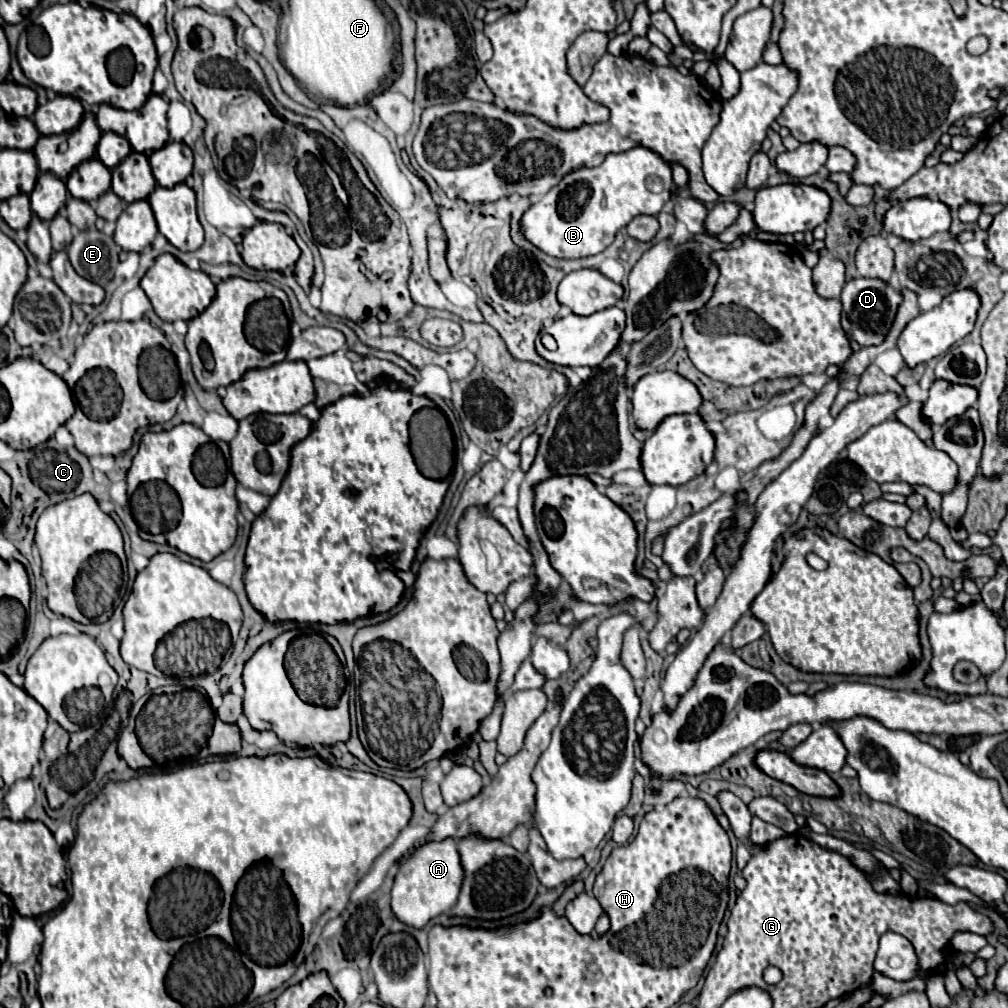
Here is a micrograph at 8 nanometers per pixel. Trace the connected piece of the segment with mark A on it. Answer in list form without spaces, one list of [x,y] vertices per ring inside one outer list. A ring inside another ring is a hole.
[[[444,839],[440,843],[428,843],[416,849],[406,861],[402,861],[392,887],[392,913],[398,921],[408,927],[422,929],[430,919],[448,913],[458,899],[462,885],[462,865],[454,839]]]

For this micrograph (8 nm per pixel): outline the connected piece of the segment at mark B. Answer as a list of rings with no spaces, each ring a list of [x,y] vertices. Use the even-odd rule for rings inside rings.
[[[634,147],[634,149],[628,149],[628,151],[618,153],[618,155],[608,155],[608,157],[604,159],[604,163],[598,165],[598,167],[582,167],[582,169],[578,169],[578,171],[568,173],[556,187],[552,187],[544,197],[540,197],[540,199],[522,215],[522,219],[520,219],[520,231],[522,231],[522,235],[526,237],[526,241],[530,241],[536,249],[544,251],[544,253],[550,255],[550,257],[558,257],[558,259],[582,259],[582,257],[590,257],[590,255],[602,253],[602,251],[614,241],[616,233],[618,233],[620,229],[624,229],[636,215],[658,215],[658,213],[662,211],[662,207],[666,205],[666,201],[670,199],[670,189],[672,189],[672,171],[670,171],[670,165],[664,163],[654,151],[644,149],[644,147]],[[646,181],[654,181],[654,191],[648,189]]]

